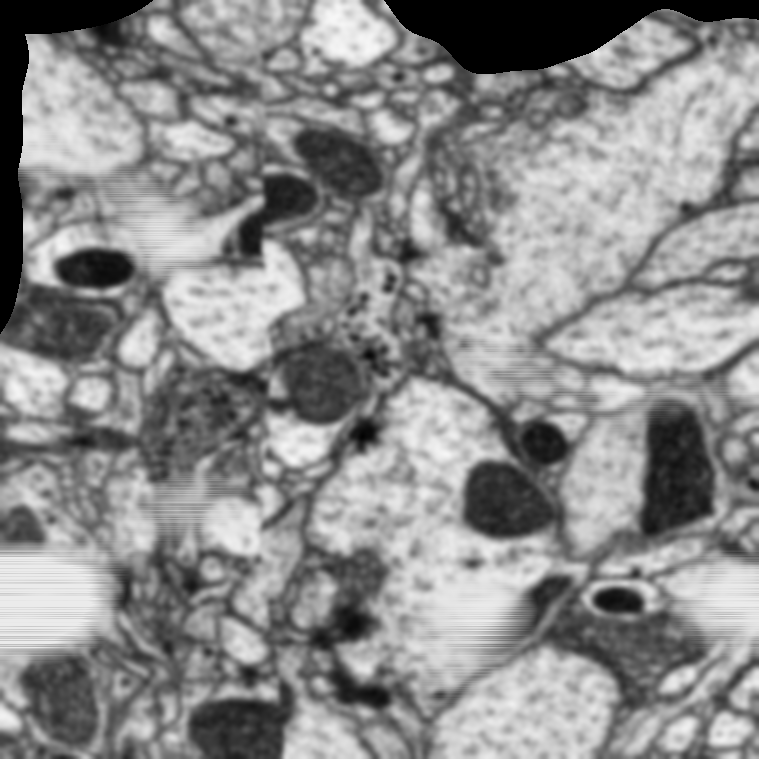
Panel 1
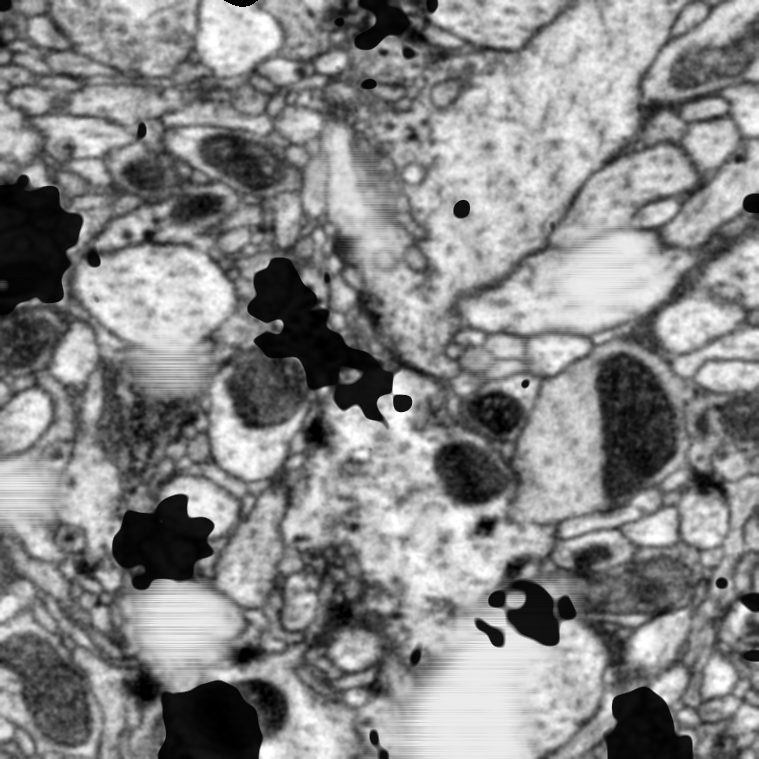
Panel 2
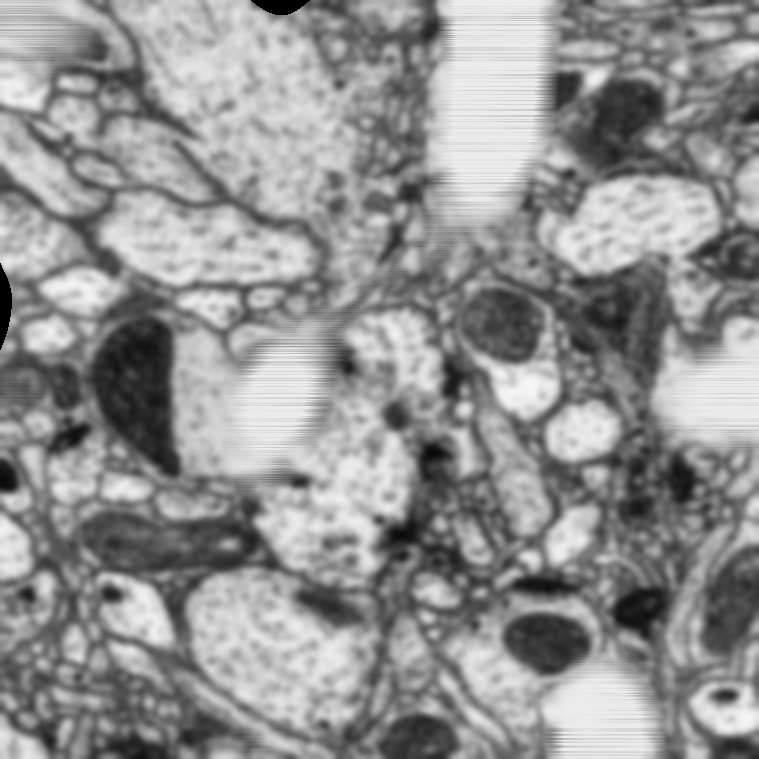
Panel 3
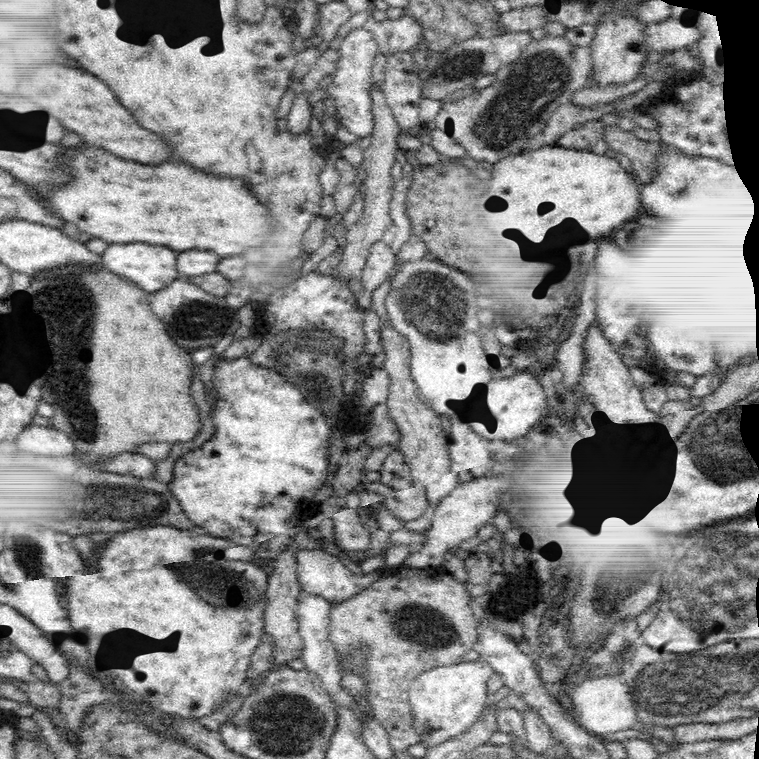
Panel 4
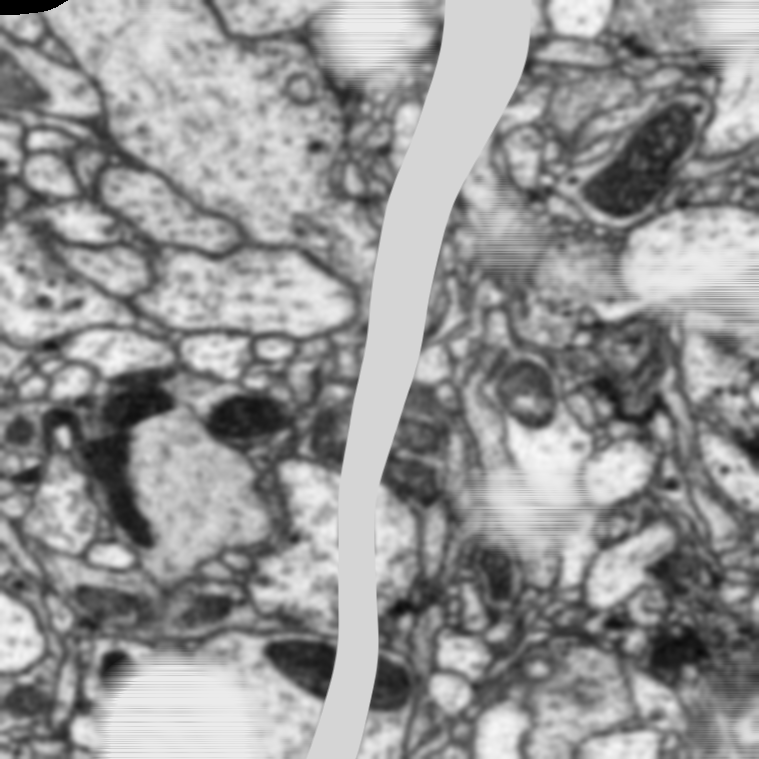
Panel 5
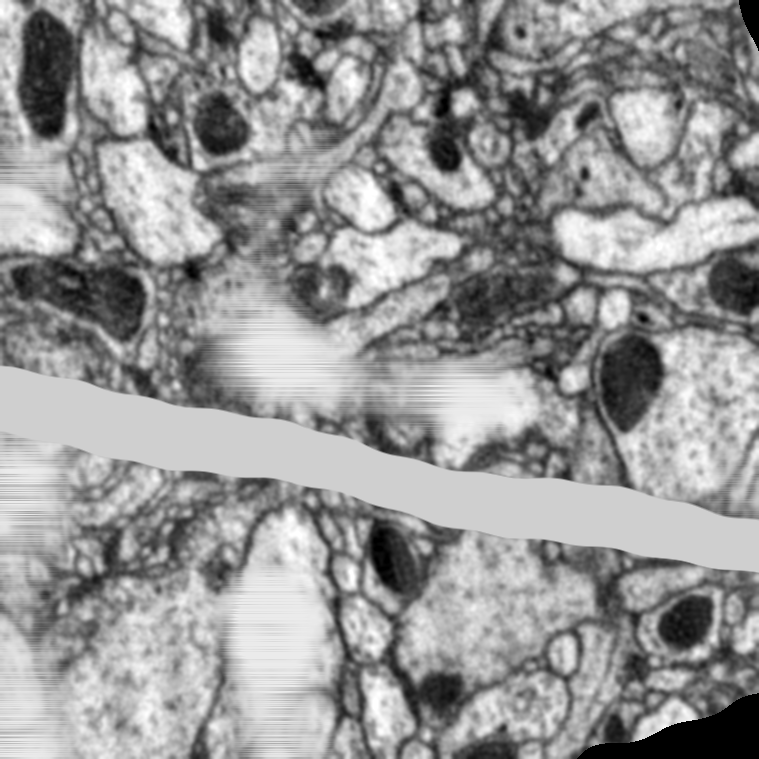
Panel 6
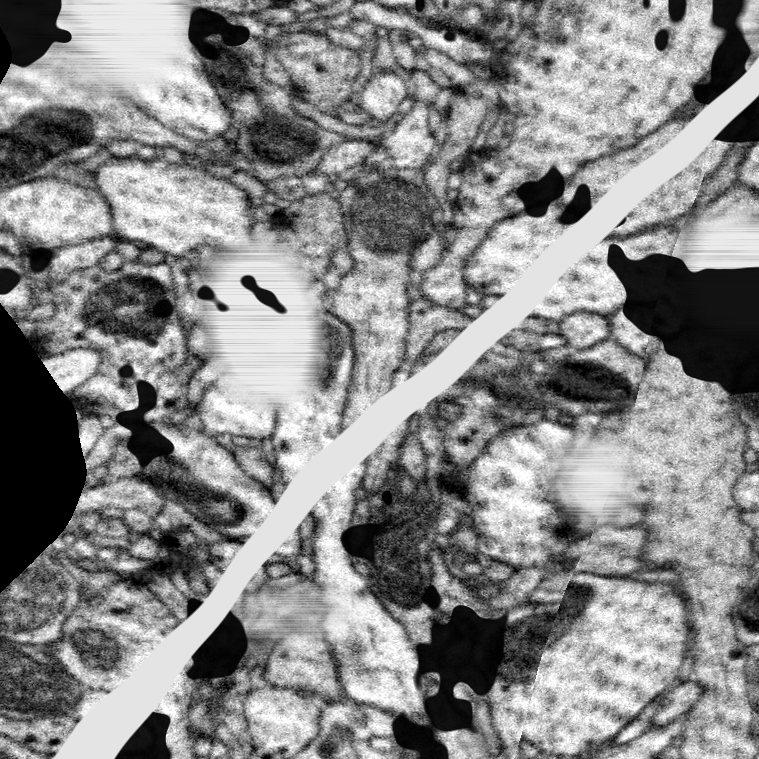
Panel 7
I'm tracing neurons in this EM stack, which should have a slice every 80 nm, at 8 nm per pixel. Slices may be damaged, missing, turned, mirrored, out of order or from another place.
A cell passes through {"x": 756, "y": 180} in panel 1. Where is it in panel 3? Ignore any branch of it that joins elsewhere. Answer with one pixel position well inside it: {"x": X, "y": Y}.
{"x": 114, "y": 98}

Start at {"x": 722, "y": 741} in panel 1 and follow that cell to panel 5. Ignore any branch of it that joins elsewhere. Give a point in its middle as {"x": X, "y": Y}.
{"x": 84, "y": 731}

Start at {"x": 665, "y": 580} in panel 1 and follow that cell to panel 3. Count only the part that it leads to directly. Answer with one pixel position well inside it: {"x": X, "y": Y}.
{"x": 123, "y": 487}

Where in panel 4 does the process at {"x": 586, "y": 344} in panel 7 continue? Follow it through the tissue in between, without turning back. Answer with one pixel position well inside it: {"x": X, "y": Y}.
{"x": 198, "y": 263}

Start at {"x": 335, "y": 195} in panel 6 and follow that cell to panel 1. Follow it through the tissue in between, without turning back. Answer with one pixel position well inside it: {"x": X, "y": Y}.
{"x": 231, "y": 525}

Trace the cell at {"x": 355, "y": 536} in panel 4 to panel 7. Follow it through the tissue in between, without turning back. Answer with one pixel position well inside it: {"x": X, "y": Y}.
{"x": 579, "y": 659}

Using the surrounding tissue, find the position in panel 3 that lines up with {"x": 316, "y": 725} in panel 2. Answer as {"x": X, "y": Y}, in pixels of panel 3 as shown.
{"x": 471, "y": 660}

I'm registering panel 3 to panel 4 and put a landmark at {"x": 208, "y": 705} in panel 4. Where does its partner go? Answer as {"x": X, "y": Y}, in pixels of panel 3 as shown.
{"x": 340, "y": 732}

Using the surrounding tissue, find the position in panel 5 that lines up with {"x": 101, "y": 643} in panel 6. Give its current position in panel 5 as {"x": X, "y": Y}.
{"x": 282, "y": 99}

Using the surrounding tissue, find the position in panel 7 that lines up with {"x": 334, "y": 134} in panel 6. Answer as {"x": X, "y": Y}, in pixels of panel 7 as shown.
{"x": 171, "y": 410}

